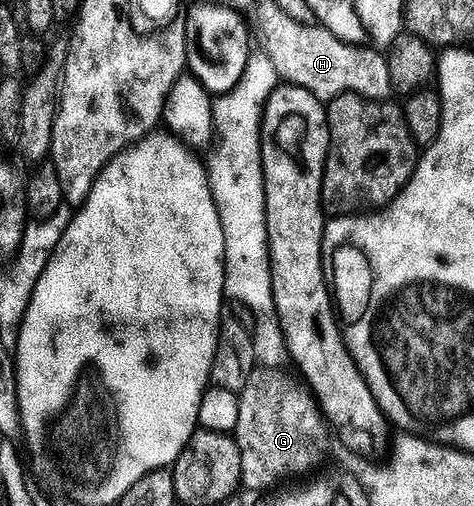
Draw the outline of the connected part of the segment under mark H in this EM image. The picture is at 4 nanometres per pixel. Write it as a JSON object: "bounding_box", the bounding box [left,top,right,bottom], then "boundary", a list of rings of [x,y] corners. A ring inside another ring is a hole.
{"bounding_box":[277,22,396,102],"boundary":[[[297,22],[291,36],[284,44],[284,53],[277,61],[279,75],[288,85],[309,90],[324,102],[330,102],[342,92],[355,92],[371,100],[392,99],[391,91],[396,91],[396,73],[392,61],[387,61],[379,51],[371,46],[360,46],[335,36],[318,23]]]}

